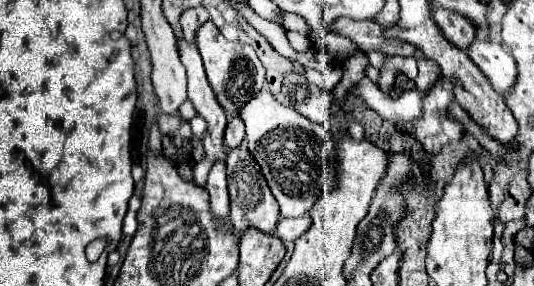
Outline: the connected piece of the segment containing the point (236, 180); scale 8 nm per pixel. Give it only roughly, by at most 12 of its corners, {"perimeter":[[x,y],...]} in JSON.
{"perimeter":[[247,145],[227,153],[231,219],[271,233],[279,205]]}

